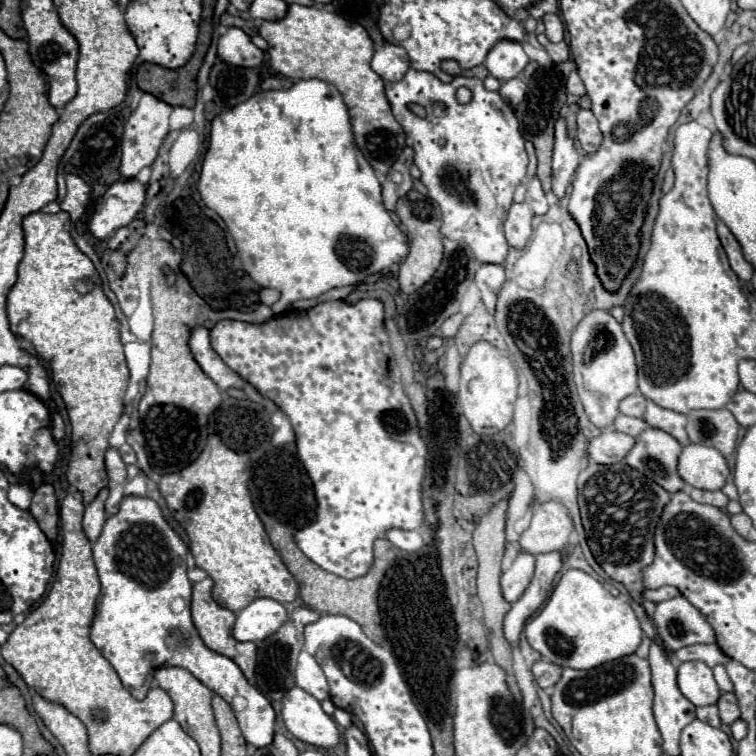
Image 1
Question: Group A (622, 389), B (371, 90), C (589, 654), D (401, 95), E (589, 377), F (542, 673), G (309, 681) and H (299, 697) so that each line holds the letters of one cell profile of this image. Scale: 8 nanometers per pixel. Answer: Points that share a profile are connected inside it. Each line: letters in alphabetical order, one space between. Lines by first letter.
A E
B
C
D
F
G
H

